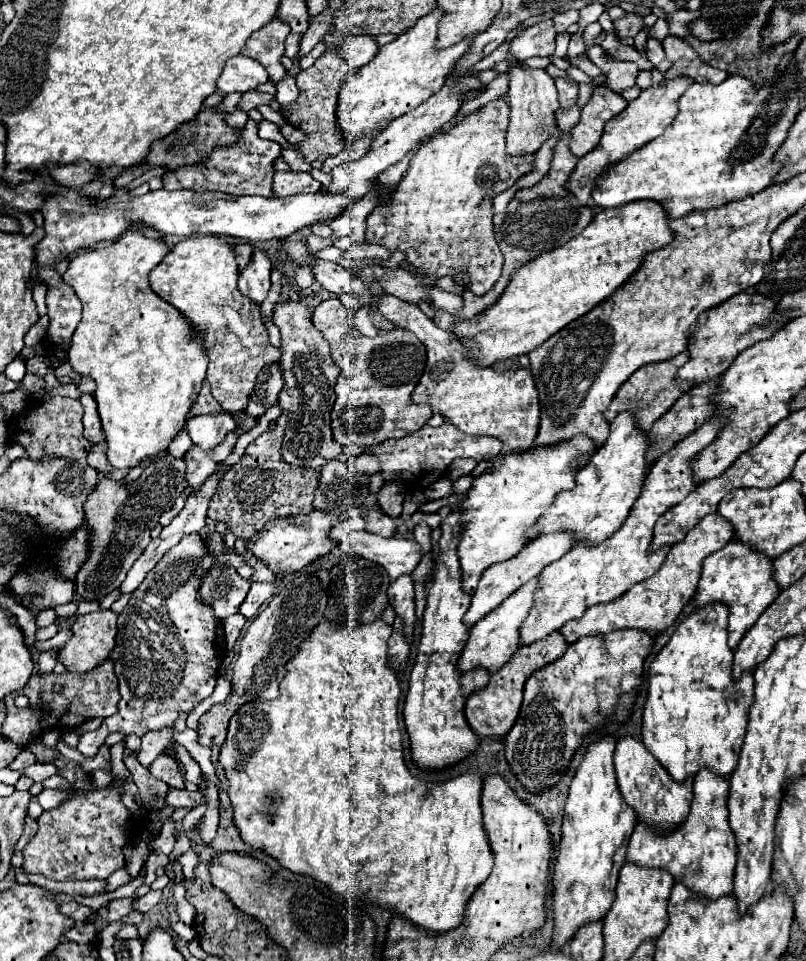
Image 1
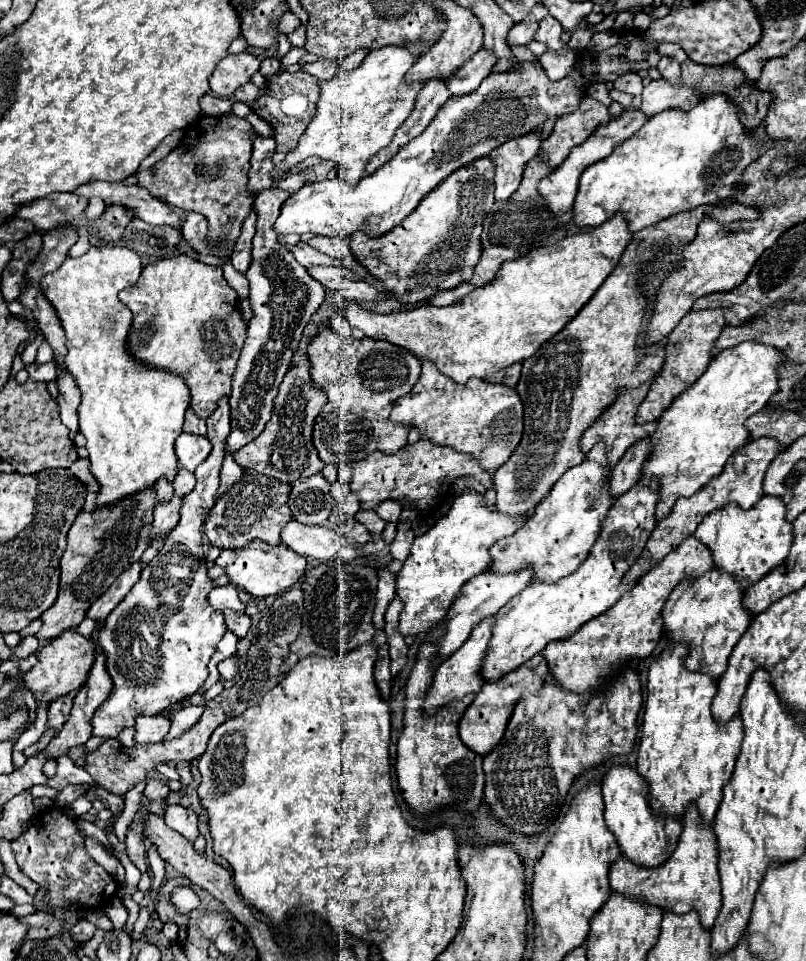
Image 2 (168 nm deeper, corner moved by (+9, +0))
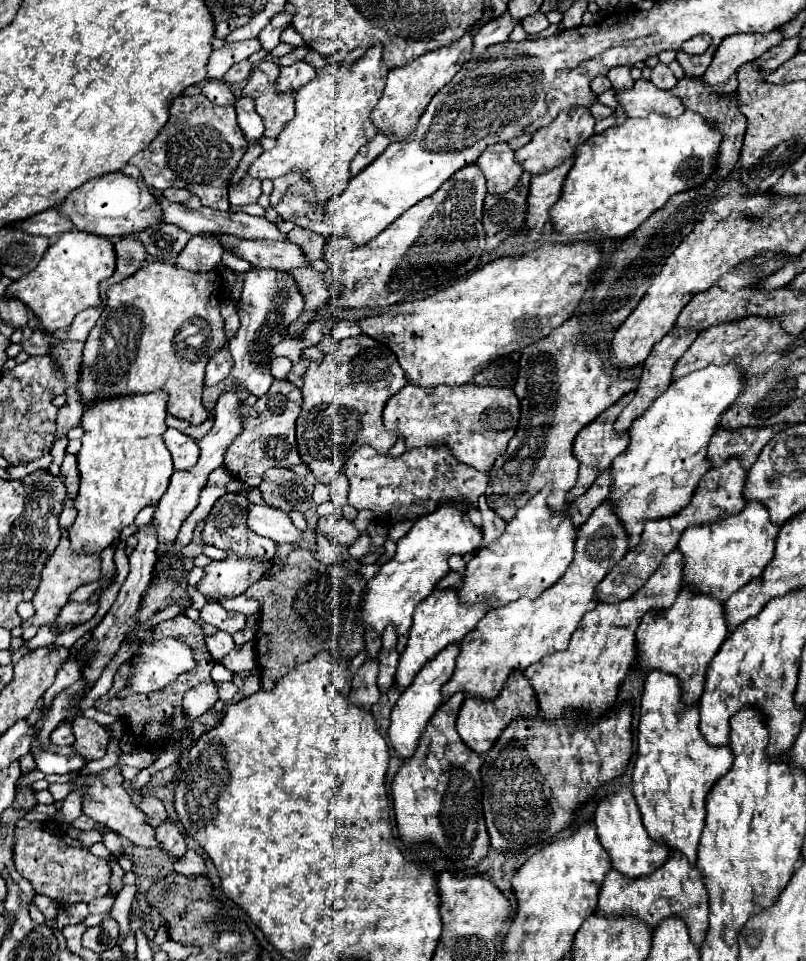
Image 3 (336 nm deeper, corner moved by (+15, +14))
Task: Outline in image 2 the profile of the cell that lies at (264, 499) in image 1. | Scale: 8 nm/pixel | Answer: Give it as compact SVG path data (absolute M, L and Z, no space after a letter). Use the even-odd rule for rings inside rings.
M244 470L240 484L230 488L222 498L216 500L210 516L204 524L204 534L208 542L220 550L238 550L252 540L262 540L270 546L280 544L280 530L290 522L290 508L286 508L290 484L270 480L266 476L254 476Z

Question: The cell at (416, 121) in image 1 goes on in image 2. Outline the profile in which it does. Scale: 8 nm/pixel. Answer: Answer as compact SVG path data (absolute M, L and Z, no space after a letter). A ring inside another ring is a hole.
M484 48L478 50L478 52L472 56L472 60L470 60L468 64L464 64L464 66L456 72L456 76L452 76L452 78L448 80L450 92L452 92L454 96L462 96L462 94L474 92L474 90L480 86L480 82L492 72L492 66L494 66L496 62L498 62L498 58L492 56L492 52L484 52Z

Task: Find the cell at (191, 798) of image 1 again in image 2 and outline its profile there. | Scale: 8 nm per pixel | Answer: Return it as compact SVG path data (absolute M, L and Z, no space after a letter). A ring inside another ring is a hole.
M168 806L164 820L172 830L176 830L182 836L186 836L186 840L194 842L198 838L198 818L190 808Z

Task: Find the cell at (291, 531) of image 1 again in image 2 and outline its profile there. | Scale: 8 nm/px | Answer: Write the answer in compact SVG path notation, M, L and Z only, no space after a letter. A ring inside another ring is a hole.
M254 540L252 544L248 544L246 548L240 548L240 550L222 550L220 556L216 558L216 564L224 568L228 582L234 588L240 588L246 594L264 598L264 596L282 594L290 586L294 586L298 582L298 578L304 574L306 558L292 552L286 546L268 546L264 542L260 544L260 540Z

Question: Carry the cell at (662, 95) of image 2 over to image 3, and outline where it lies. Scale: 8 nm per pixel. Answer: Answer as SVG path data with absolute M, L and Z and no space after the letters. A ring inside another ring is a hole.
M636 80L632 90L618 92L618 102L630 118L648 116L652 110L668 114L670 118L684 112L684 104L670 90L658 90L650 80Z

